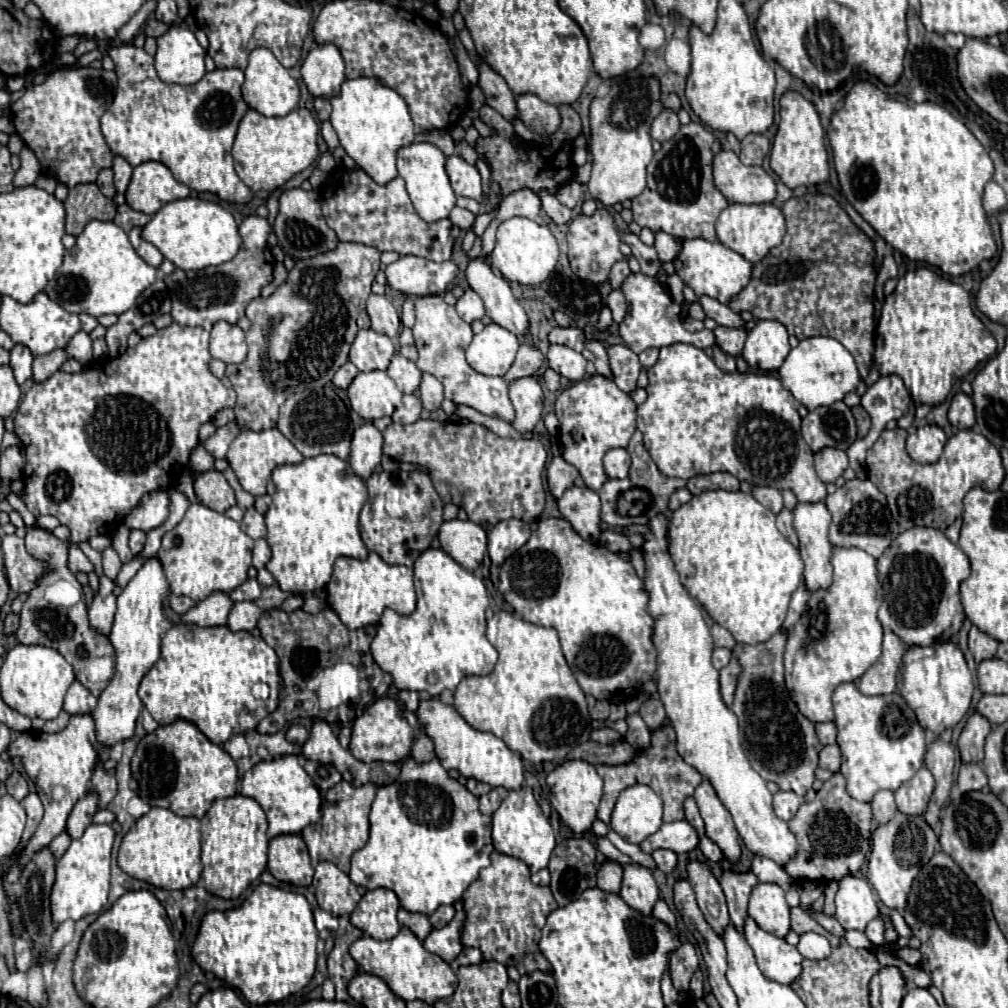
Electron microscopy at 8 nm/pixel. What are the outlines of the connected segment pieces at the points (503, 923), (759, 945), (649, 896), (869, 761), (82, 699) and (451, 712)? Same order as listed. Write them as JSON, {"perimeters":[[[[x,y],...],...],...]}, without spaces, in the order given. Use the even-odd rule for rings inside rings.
{"perimeters":[[[[492,851],[490,859],[492,859],[490,867],[480,871],[478,879],[470,885],[470,889],[466,889],[466,893],[462,897],[464,899],[464,911],[466,911],[466,925],[464,925],[464,933],[462,933],[464,947],[478,947],[486,961],[494,959],[502,965],[514,965],[520,971],[520,975],[532,973],[536,969],[550,973],[552,971],[550,963],[542,955],[538,941],[540,941],[546,917],[558,907],[552,891],[548,887],[538,887],[530,881],[530,869],[524,861],[502,855],[498,851]]],[[[752,917],[744,921],[744,937],[756,955],[760,971],[778,983],[790,985],[802,973],[802,955],[786,939],[760,929]]],[[[636,863],[624,865],[620,897],[640,913],[652,913],[652,907],[658,899],[658,885],[654,871]]],[[[840,683],[832,695],[838,747],[842,751],[842,769],[846,791],[858,801],[870,801],[876,791],[896,791],[924,763],[926,741],[924,729],[918,725],[914,711],[906,705],[900,693],[862,695],[854,683]]],[[[74,681],[64,697],[64,709],[70,715],[78,715],[78,713],[92,713],[96,709],[98,699],[80,683]]],[[[440,699],[420,701],[416,715],[420,725],[424,727],[424,733],[430,733],[430,737],[434,737],[436,757],[442,759],[442,765],[446,765],[446,769],[458,769],[464,777],[474,777],[492,787],[504,787],[512,791],[518,791],[522,787],[522,759],[518,753],[510,751],[502,739],[494,737],[492,733],[484,733],[470,727],[454,707],[444,705]]]]}

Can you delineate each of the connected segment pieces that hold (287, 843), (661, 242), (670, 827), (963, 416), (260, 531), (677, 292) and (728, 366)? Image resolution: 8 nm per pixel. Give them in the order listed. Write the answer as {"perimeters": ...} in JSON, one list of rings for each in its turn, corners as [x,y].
{"perimeters":[[[[278,835],[270,839],[268,871],[284,883],[308,887],[312,883],[314,869],[310,865],[308,849],[302,835]]],[[[656,231],[654,233],[654,247],[656,247],[658,257],[660,257],[662,263],[674,261],[676,255],[680,253],[680,241],[674,239],[672,235],[664,233],[664,231]]],[[[686,819],[664,823],[654,835],[650,835],[646,841],[640,843],[640,847],[646,853],[652,853],[654,849],[670,849],[674,853],[686,853],[698,847],[700,835]]],[[[960,391],[952,397],[950,409],[948,409],[948,419],[958,429],[970,429],[974,425],[974,403],[966,393]]],[[[246,509],[244,513],[244,519],[242,519],[242,531],[252,537],[252,539],[260,539],[260,537],[266,537],[266,523],[264,523],[264,517],[254,509]]],[[[672,273],[672,275],[666,279],[666,287],[668,287],[672,299],[674,299],[678,305],[682,305],[682,303],[684,303],[684,295],[682,295],[682,279],[680,279],[676,273]]],[[[714,345],[712,347],[714,349],[714,355],[712,355],[712,359],[714,359],[714,363],[722,369],[722,371],[728,371],[728,373],[732,373],[734,369],[736,369],[736,359],[732,357],[732,355],[728,355],[728,353],[724,353],[718,345]]]]}

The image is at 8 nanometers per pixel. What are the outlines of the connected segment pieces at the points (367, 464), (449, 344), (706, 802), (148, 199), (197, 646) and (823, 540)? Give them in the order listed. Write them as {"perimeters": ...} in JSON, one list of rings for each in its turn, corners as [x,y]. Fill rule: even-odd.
{"perimeters":[[[[364,423],[354,431],[350,465],[354,473],[358,473],[362,479],[368,479],[374,467],[380,463],[382,443],[384,443],[382,433],[372,423]]],[[[418,297],[416,299],[416,323],[414,323],[414,339],[418,347],[418,361],[416,367],[424,373],[432,373],[444,385],[444,397],[474,407],[476,411],[498,417],[502,421],[514,421],[514,407],[508,397],[508,385],[502,377],[488,377],[474,371],[466,363],[466,347],[472,341],[472,329],[466,321],[462,321],[452,305],[446,305],[442,297]]],[[[704,779],[696,787],[694,799],[696,799],[702,819],[706,823],[706,835],[720,845],[724,857],[728,857],[730,861],[738,861],[738,857],[740,857],[738,831],[734,827],[730,811],[720,803],[720,799],[708,779]]],[[[146,161],[134,167],[132,181],[126,189],[126,203],[134,211],[154,215],[162,205],[188,195],[190,189],[178,183],[164,163]]],[[[178,623],[170,627],[162,637],[162,655],[144,675],[138,695],[144,707],[160,725],[174,723],[176,719],[186,719],[192,721],[212,743],[222,745],[230,735],[256,729],[258,723],[276,709],[282,685],[278,671],[280,665],[276,651],[266,645],[262,637],[254,637],[250,631],[234,633],[226,625],[200,627],[192,623]]],[[[818,501],[818,503],[798,503],[792,513],[794,513],[794,529],[796,529],[798,539],[800,539],[800,555],[804,561],[806,585],[810,591],[826,587],[832,581],[832,563],[830,563],[832,545],[828,541],[828,529],[832,523],[830,511],[824,505],[824,501]]]]}

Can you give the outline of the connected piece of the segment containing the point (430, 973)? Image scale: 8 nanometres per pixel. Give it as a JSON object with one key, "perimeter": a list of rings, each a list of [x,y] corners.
{"perimeter":[[[402,927],[400,933],[388,941],[378,941],[364,935],[350,945],[350,955],[362,971],[382,977],[386,985],[390,985],[390,989],[404,1001],[420,999],[432,1005],[442,997],[450,997],[456,989],[456,973],[452,967],[438,955],[426,951],[422,941],[406,927]]]}

